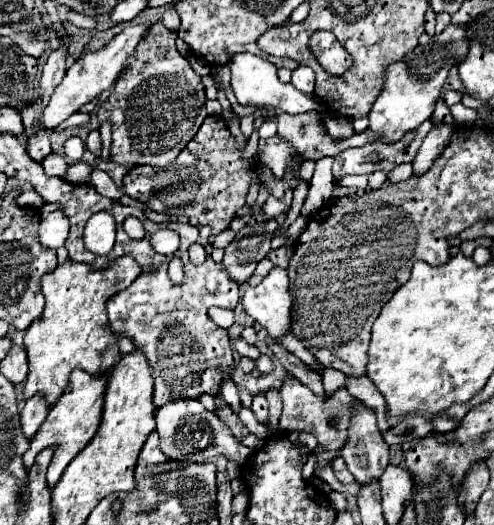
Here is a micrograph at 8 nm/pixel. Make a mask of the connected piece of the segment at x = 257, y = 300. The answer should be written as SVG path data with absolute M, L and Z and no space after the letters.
M274 266L258 286L250 286L242 296L242 306L272 338L290 332L290 306L292 296L288 292L286 270Z

